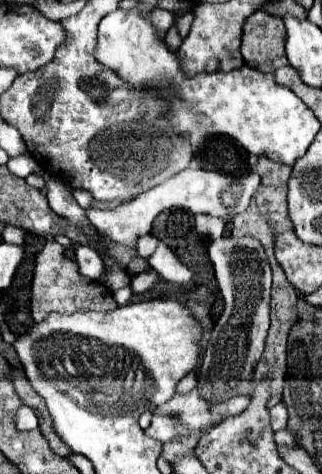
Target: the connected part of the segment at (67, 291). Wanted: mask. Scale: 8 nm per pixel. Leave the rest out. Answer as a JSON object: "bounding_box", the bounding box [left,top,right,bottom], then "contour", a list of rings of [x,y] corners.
{"bounding_box":[30,241,118,321],"contour":[[[48,241],[36,257],[34,279],[32,279],[32,297],[30,311],[34,321],[42,321],[50,311],[74,313],[74,311],[112,311],[118,303],[112,297],[112,291],[104,283],[90,281],[78,271],[78,263],[64,255],[64,247],[56,241]]]}

